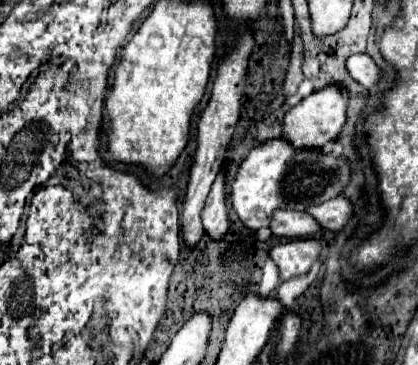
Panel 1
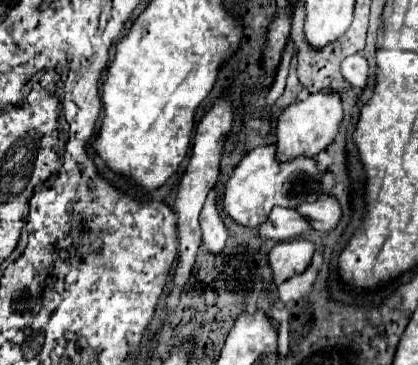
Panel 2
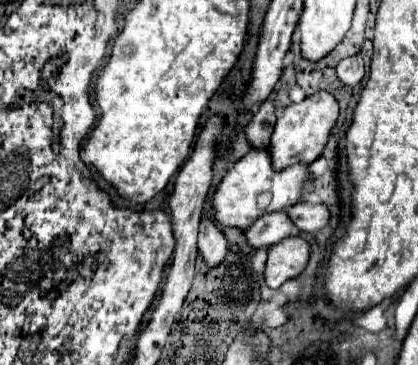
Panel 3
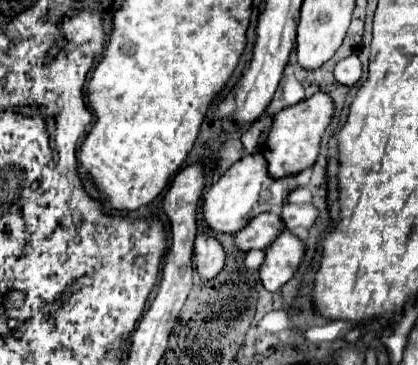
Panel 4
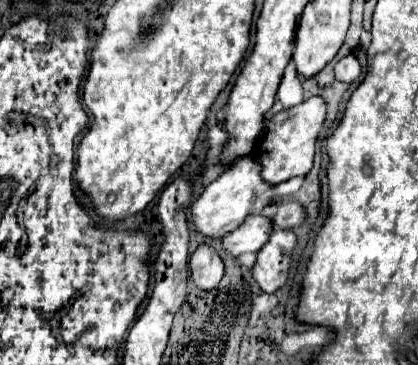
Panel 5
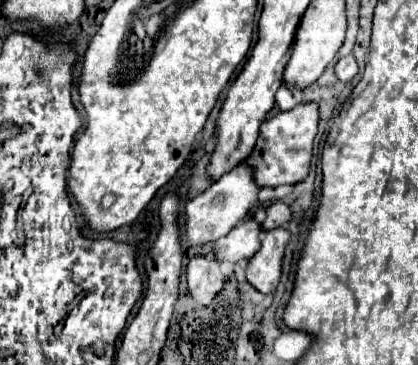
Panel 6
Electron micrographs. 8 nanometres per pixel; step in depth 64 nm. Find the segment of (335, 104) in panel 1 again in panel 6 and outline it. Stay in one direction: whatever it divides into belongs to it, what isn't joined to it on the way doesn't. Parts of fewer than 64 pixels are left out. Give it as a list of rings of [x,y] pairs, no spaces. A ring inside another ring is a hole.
[[[306,102],[306,104],[298,104],[288,112],[278,112],[276,116],[272,116],[262,124],[258,142],[252,154],[246,158],[246,162],[254,166],[254,178],[258,186],[276,188],[282,184],[298,184],[308,176],[318,122],[320,122],[318,104]]]

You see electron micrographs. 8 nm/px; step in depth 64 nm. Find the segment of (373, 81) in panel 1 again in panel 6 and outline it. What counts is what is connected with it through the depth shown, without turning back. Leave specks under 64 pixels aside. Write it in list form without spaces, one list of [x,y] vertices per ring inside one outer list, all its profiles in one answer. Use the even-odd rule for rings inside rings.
[[[348,54],[348,56],[344,56],[344,58],[340,58],[336,62],[336,76],[338,76],[338,80],[350,82],[356,74],[358,74],[358,64],[356,64],[356,58],[352,54]]]

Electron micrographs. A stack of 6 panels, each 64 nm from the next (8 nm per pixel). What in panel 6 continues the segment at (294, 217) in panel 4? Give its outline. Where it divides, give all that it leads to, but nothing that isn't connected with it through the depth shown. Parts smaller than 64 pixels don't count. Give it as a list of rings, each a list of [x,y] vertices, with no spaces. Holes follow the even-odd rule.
[[[276,202],[272,206],[266,208],[268,216],[262,222],[264,230],[272,230],[272,228],[288,228],[290,220],[292,220],[292,208],[284,202]]]

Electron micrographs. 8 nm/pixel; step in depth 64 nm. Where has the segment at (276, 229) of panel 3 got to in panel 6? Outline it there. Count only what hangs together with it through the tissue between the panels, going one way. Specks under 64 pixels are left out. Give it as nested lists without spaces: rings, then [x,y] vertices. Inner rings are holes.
[[[250,216],[242,224],[232,228],[228,236],[216,240],[214,258],[220,260],[225,278],[232,275],[233,267],[238,260],[242,260],[244,256],[246,258],[254,256],[254,252],[260,248],[260,234],[262,234],[262,222]]]

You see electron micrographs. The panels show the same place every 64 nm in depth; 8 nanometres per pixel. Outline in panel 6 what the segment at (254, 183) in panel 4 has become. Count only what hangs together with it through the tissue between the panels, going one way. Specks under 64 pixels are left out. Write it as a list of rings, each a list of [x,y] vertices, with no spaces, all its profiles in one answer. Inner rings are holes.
[[[240,162],[218,182],[210,184],[202,194],[194,196],[186,204],[186,216],[184,216],[186,240],[190,244],[206,244],[226,236],[238,222],[242,222],[248,214],[252,214],[260,206],[258,192],[260,192],[260,186],[256,186],[256,180],[252,180],[252,168]]]

